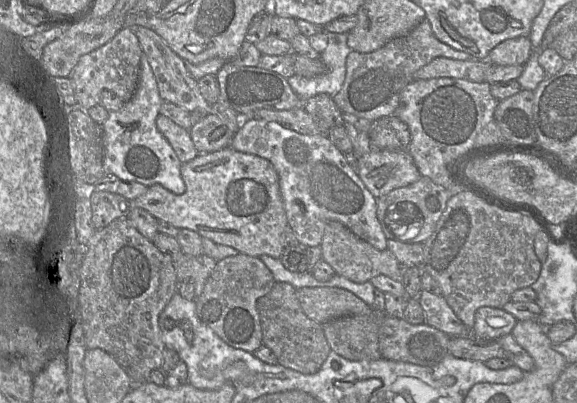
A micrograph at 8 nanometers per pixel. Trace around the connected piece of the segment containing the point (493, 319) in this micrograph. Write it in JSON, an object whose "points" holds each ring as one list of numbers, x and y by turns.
{"points":[[481,307,475,312,475,322,471,330,476,339,494,340,510,334,517,319,503,309]]}

